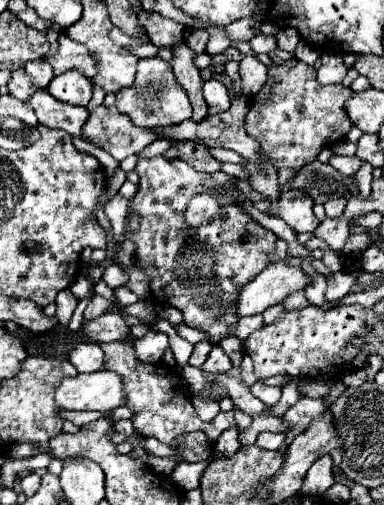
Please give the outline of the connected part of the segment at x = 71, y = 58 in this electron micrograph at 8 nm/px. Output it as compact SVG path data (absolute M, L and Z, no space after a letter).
M65 34L59 36L59 54L47 56L47 60L53 66L55 74L79 70L87 78L95 78L95 58L91 58L91 52L83 44L67 38Z

